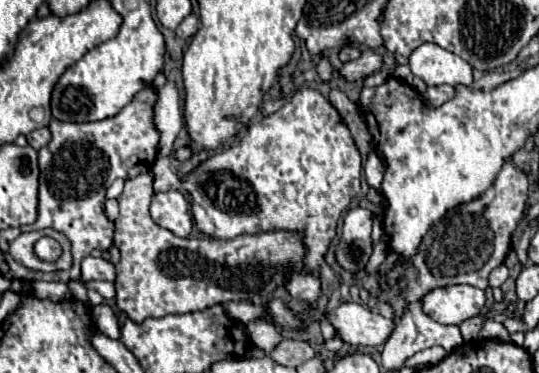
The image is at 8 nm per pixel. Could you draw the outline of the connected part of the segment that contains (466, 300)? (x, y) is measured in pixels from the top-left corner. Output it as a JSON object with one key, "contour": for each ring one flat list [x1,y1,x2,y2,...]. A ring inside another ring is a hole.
{"contour":[[467,284,435,288,423,296,423,312,439,324,459,326,467,318,481,314,483,306,485,292]]}

